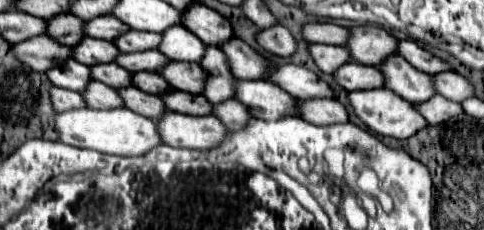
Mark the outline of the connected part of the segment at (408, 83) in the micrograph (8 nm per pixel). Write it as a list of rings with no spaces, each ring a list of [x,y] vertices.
[[[388,55],[376,69],[384,77],[384,87],[410,103],[422,103],[434,95],[430,75],[408,67],[404,59],[398,59],[398,55]]]

